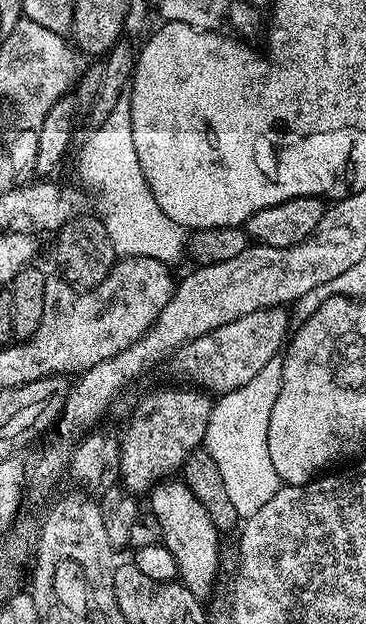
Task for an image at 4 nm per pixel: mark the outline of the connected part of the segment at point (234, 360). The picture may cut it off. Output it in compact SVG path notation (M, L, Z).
M286 306L257 309L257 313L245 313L245 317L229 321L229 325L221 325L184 343L169 359L172 373L179 378L176 380L208 393L239 391L249 385L249 381L253 381L257 373L261 373L261 369L284 350L292 330L287 311Z

